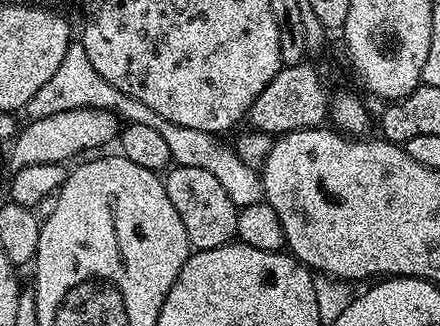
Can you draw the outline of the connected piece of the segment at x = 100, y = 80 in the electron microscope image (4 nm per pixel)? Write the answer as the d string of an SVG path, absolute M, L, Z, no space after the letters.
M73 54L65 59L59 70L55 70L55 74L51 74L51 78L47 78L47 83L35 93L35 98L31 98L31 102L25 104L24 111L29 112L30 121L87 107L113 112L122 121L151 126L158 134L163 134L167 146L171 146L174 165L199 166L207 170L207 174L215 174L216 180L223 185L223 190L227 190L227 194L233 199L233 205L238 210L262 203L265 191L261 185L261 173L243 162L236 147L224 148L217 141L220 139L212 132L191 130L191 126L179 126L175 122L167 122L167 118L163 118L163 114L155 114L151 106L143 106L143 102L115 90L115 86L111 86L111 82L107 82L107 78L103 78L103 74L99 74L99 70L95 70L88 60L80 55L77 56Z

